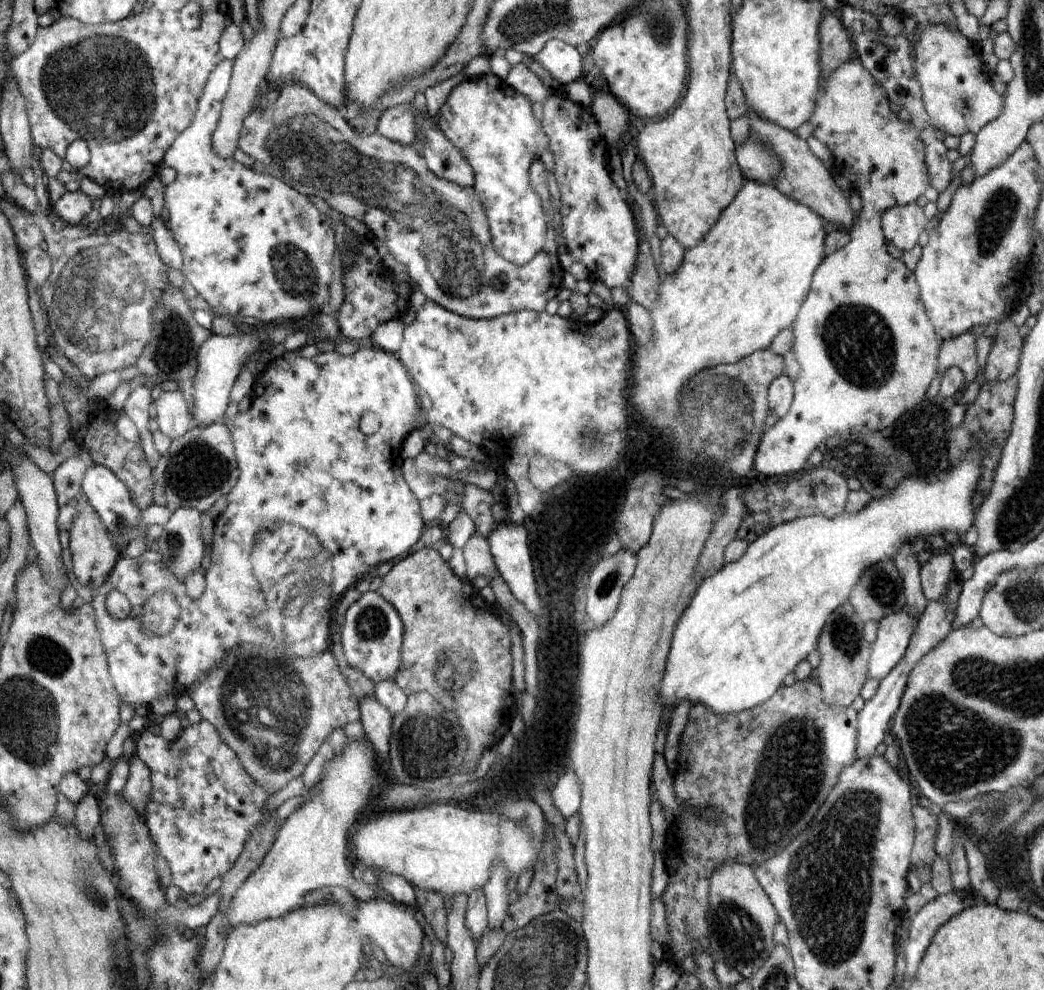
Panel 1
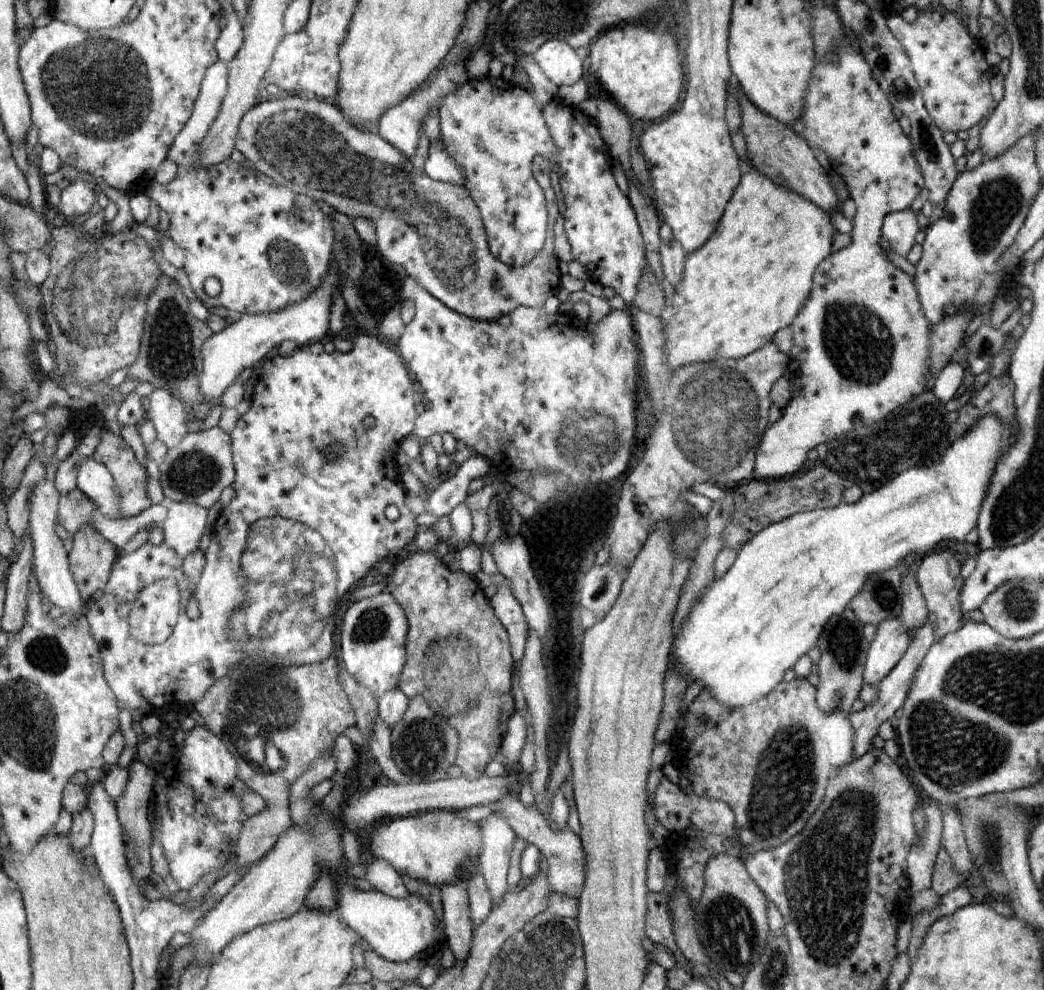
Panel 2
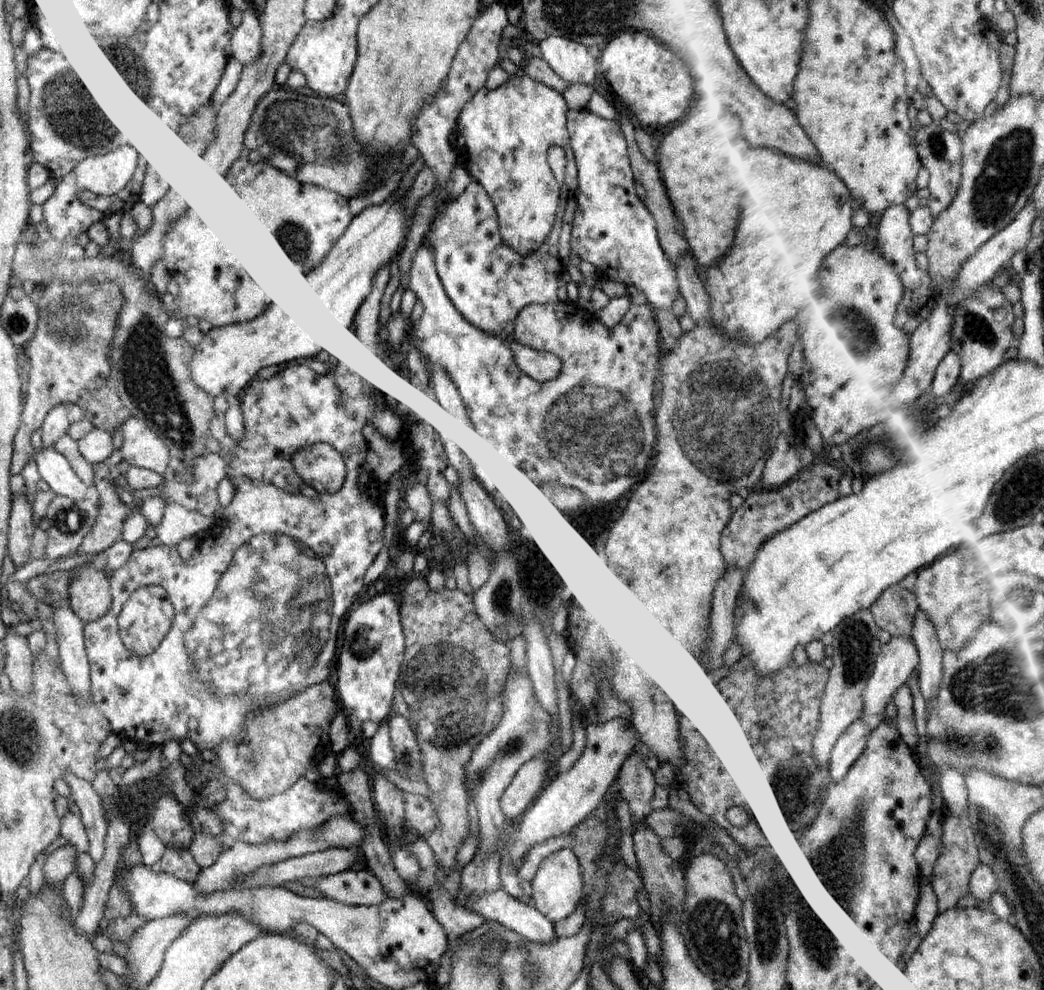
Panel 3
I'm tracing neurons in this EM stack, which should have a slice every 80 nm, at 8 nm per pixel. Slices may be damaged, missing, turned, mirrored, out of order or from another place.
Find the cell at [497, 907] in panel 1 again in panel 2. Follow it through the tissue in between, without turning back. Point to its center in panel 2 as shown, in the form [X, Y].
[498, 837]

